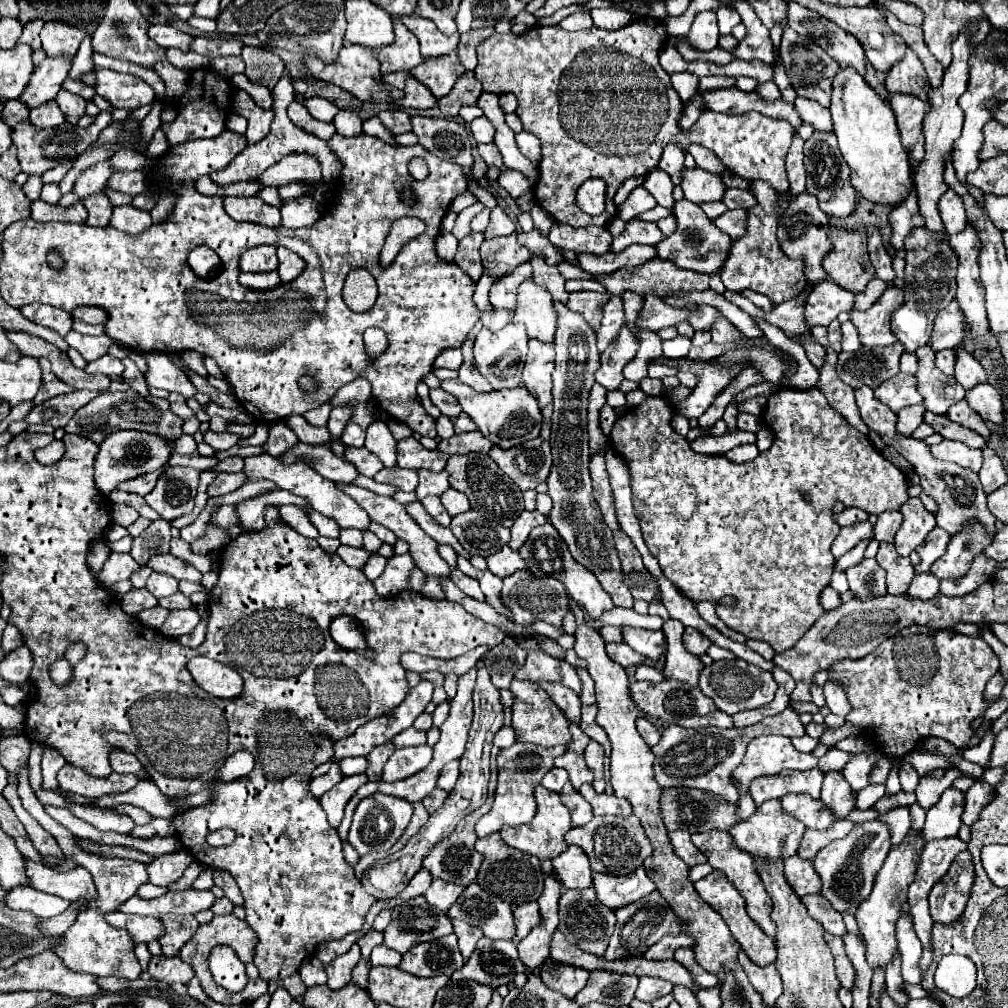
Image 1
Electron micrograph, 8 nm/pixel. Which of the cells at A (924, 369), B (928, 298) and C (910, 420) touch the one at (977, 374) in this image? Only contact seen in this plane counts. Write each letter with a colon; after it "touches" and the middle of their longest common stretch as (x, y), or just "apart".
A: touches (959, 383)
B: apart
C: apart

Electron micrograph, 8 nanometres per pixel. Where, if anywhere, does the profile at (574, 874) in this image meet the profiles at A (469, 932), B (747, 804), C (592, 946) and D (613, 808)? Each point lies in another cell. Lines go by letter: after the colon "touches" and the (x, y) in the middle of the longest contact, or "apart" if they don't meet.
A: apart
B: apart
C: touches (577, 890)
D: apart

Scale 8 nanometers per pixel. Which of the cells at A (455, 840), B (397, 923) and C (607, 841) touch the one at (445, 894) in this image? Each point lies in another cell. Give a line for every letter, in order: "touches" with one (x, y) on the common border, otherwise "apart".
A: touches (449, 881)
B: touches (434, 906)
C: apart

